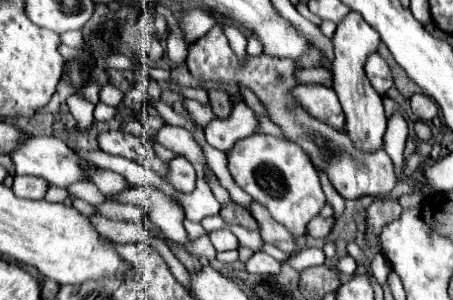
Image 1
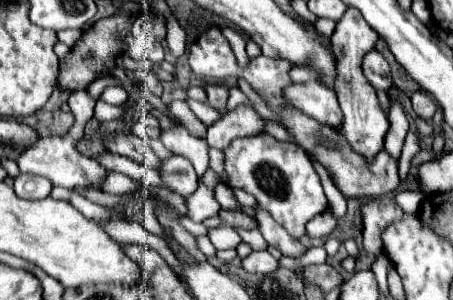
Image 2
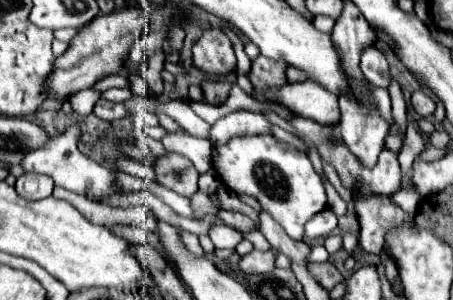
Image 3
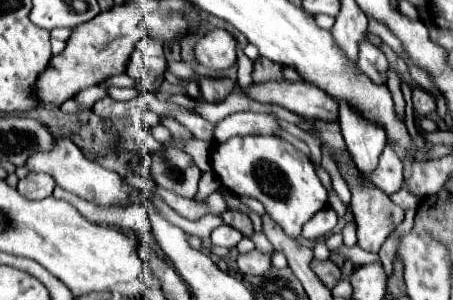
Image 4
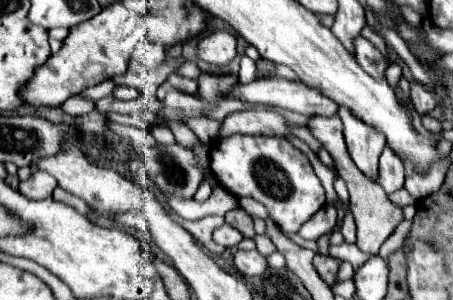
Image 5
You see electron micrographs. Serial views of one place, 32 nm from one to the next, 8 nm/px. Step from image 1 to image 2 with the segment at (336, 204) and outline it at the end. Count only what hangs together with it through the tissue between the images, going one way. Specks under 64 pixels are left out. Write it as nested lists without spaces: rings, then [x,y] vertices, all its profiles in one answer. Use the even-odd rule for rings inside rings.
[[[311,158],[311,160],[317,174],[320,176],[321,184],[328,200],[328,206],[333,215],[336,218],[344,216],[347,211],[347,200],[333,184],[327,170],[315,158]]]

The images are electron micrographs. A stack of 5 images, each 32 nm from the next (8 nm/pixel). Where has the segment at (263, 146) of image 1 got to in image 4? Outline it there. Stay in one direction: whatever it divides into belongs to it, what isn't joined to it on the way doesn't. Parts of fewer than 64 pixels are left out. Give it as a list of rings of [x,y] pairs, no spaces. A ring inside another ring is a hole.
[[[234,136],[212,150],[212,168],[224,188],[236,196],[252,196],[278,222],[290,238],[302,234],[302,226],[326,206],[326,188],[322,186],[310,158],[292,144],[276,136]]]

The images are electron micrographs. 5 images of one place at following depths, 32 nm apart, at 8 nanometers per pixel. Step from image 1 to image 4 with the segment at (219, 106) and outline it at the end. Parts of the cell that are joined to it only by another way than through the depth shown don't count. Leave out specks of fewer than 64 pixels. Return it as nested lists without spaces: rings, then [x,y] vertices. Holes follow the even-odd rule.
[[[202,78],[200,80],[200,92],[206,102],[222,102],[232,92],[234,86],[236,86],[236,82],[228,80],[228,78],[224,78],[224,80]]]

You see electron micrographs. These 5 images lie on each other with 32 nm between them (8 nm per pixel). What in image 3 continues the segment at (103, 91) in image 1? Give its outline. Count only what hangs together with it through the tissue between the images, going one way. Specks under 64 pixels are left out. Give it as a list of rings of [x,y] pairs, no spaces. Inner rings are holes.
[[[108,88],[108,90],[102,94],[102,98],[104,98],[104,100],[110,100],[110,102],[126,102],[126,100],[130,100],[132,96],[134,96],[134,92],[128,90],[128,88]]]

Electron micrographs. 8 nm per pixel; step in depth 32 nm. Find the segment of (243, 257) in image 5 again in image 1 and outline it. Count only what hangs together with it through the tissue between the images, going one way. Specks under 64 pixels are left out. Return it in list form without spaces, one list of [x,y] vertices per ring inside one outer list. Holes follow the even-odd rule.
[[[256,252],[246,264],[246,270],[252,274],[280,274],[280,268],[282,264],[264,252]]]

